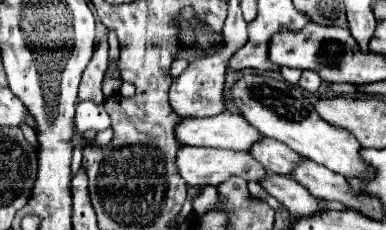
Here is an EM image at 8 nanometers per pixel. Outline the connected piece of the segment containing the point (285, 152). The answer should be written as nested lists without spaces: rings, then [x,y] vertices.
[[[264,137],[264,143],[260,143],[260,147],[252,149],[250,153],[258,163],[264,165],[268,173],[276,175],[292,175],[296,165],[302,163],[302,155],[292,151],[288,145],[268,137]]]

